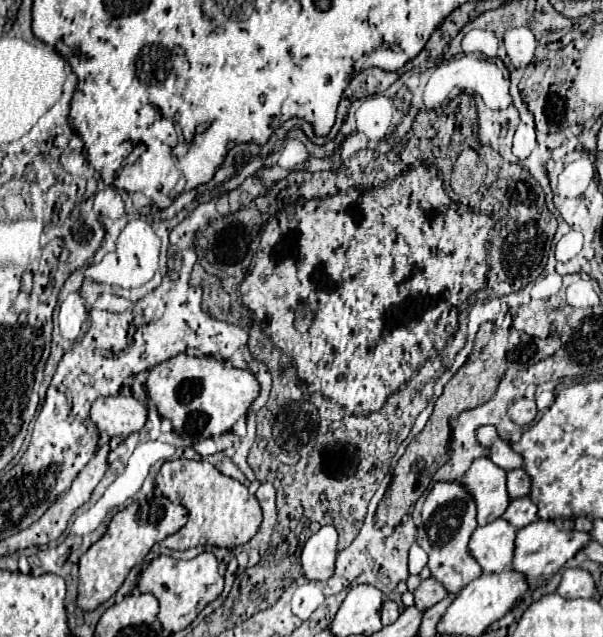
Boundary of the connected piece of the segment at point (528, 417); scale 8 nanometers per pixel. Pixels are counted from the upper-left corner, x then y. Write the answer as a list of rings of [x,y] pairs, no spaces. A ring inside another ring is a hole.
[[[519,398],[509,408],[509,418],[519,426],[531,424],[535,420],[535,416],[537,416],[537,404],[531,398]]]

